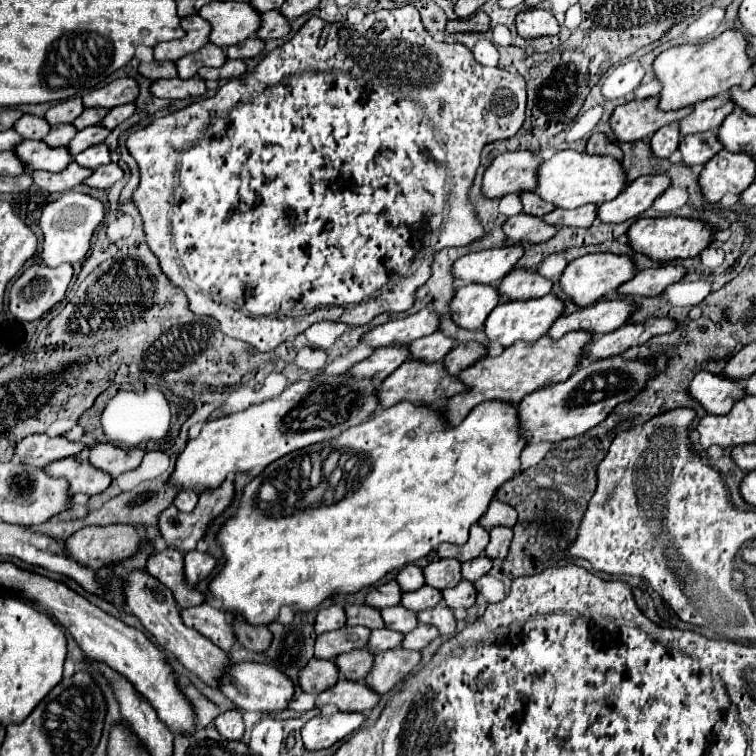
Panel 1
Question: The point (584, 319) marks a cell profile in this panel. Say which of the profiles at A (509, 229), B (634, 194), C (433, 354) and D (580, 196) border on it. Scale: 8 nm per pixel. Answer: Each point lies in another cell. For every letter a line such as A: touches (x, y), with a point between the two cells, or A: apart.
A: apart
B: apart
C: apart
D: apart

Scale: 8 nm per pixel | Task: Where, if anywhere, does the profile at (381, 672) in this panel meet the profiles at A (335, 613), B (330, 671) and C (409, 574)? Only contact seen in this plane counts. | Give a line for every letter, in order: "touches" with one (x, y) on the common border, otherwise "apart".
A: apart
B: apart
C: apart

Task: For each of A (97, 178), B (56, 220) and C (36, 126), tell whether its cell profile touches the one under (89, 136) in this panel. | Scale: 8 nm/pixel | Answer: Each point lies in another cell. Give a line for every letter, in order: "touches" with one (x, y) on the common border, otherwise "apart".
A: apart
B: apart
C: apart

